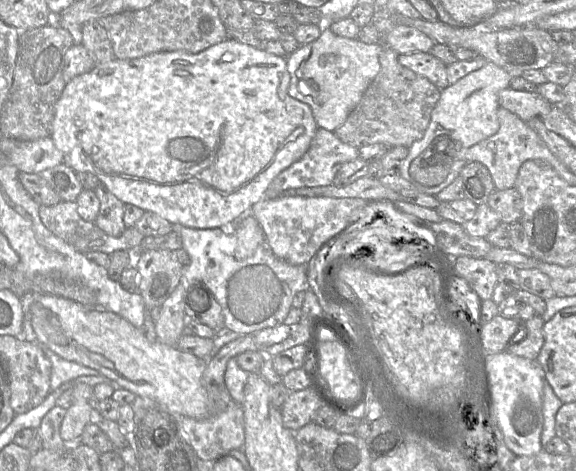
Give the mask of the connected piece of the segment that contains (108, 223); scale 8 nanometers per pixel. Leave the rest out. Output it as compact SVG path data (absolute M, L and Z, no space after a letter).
M102 182L93 190L100 200L100 209L94 222L95 225L110 236L120 236L126 229L123 221L125 204Z

